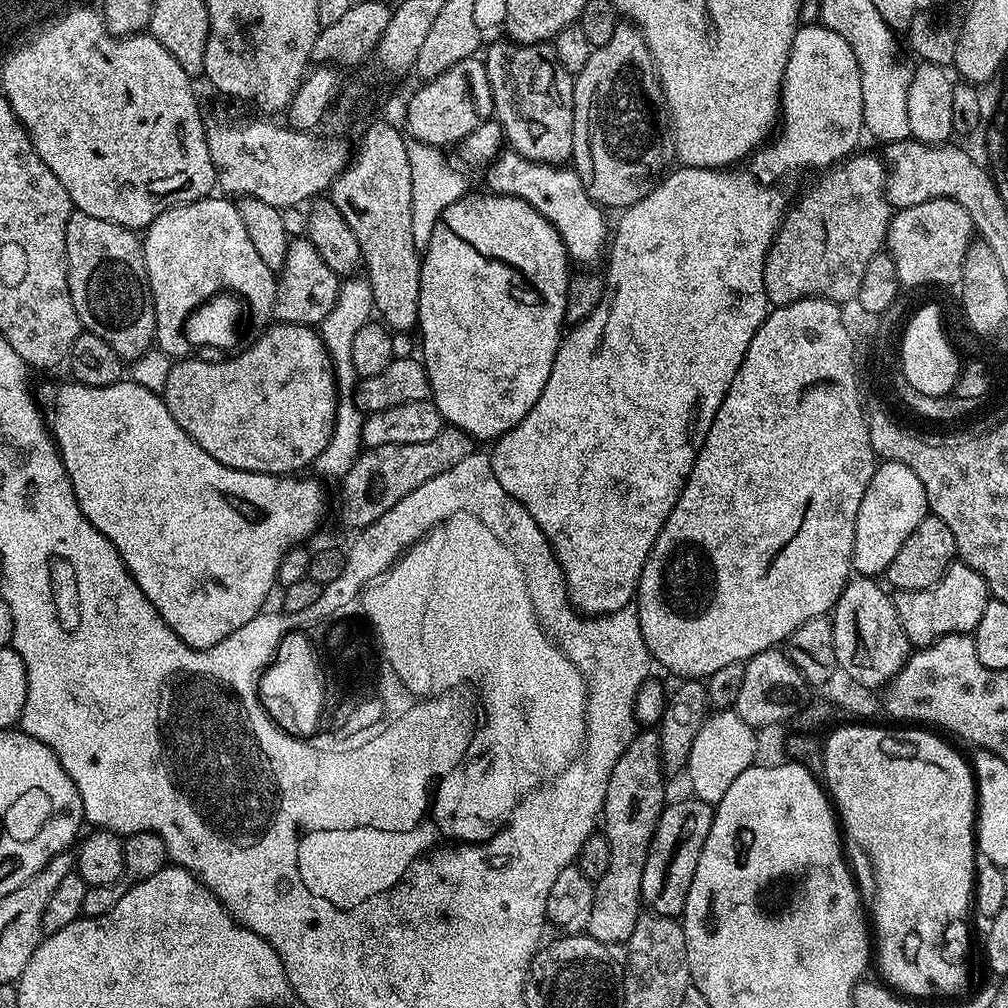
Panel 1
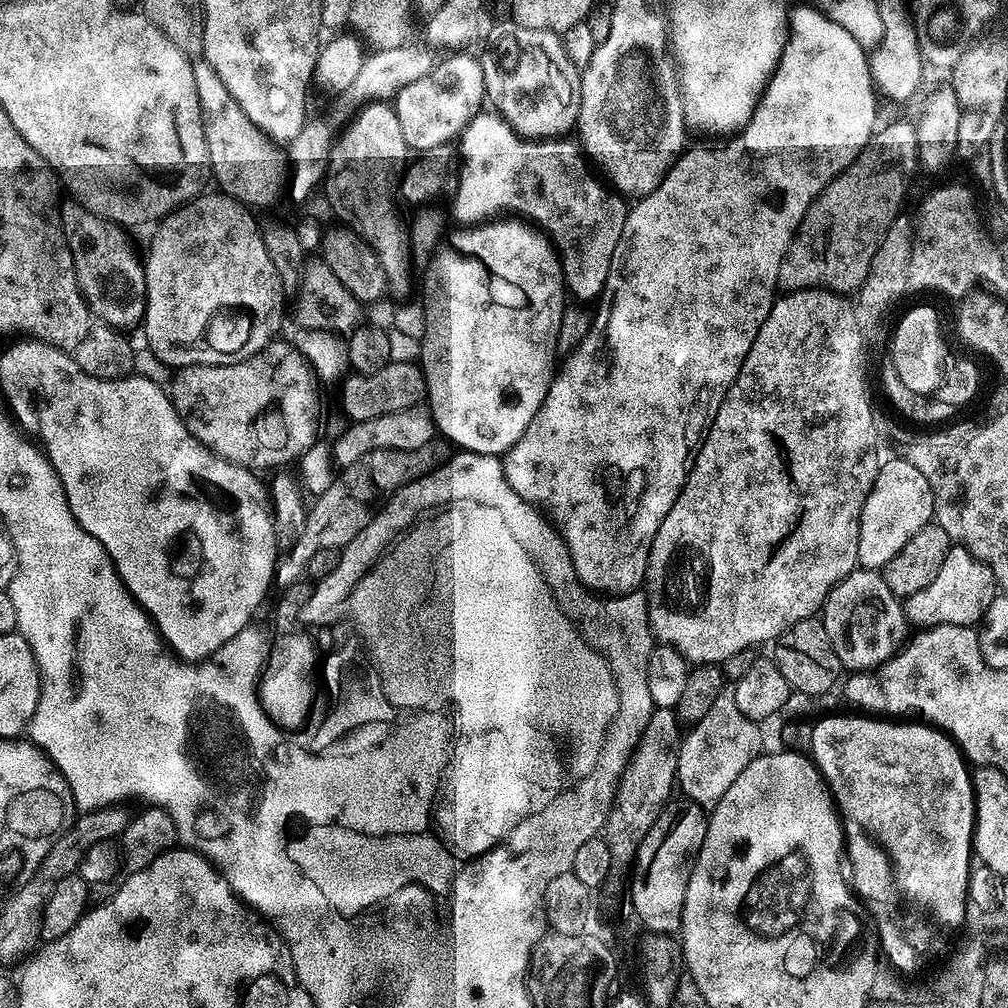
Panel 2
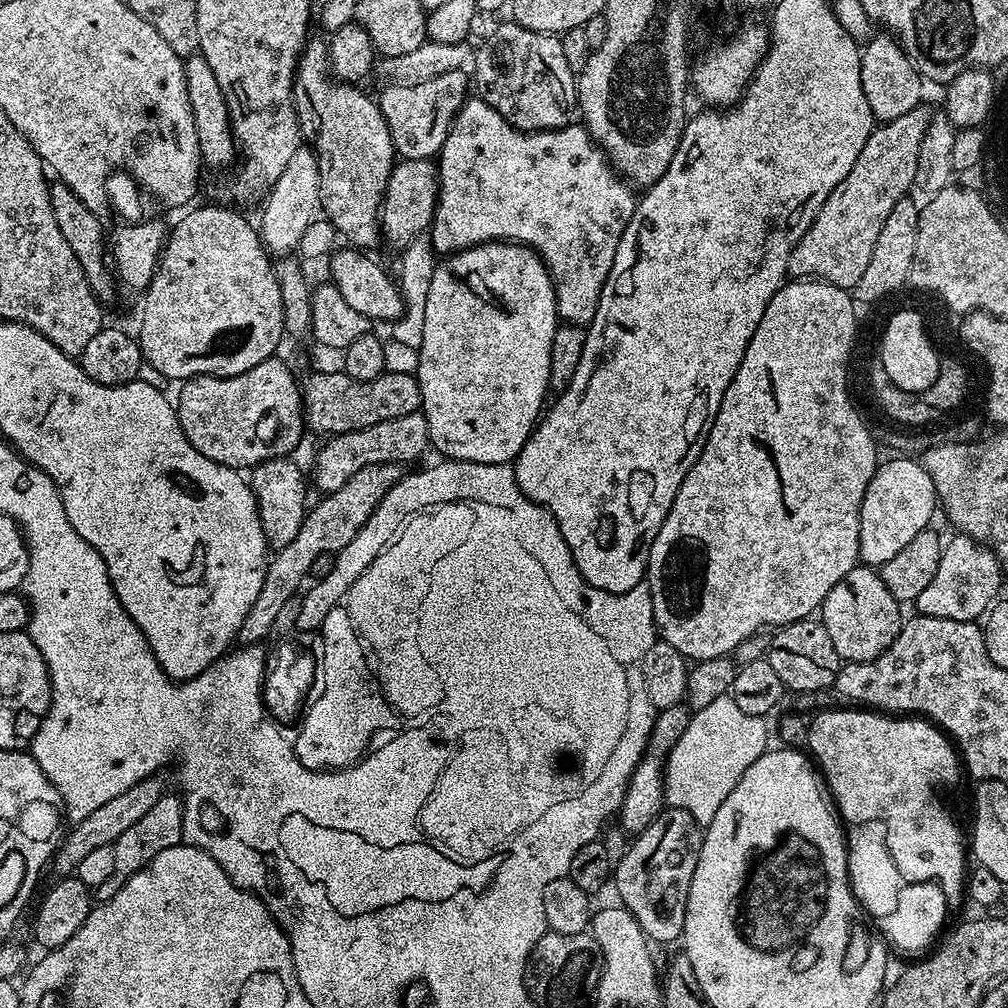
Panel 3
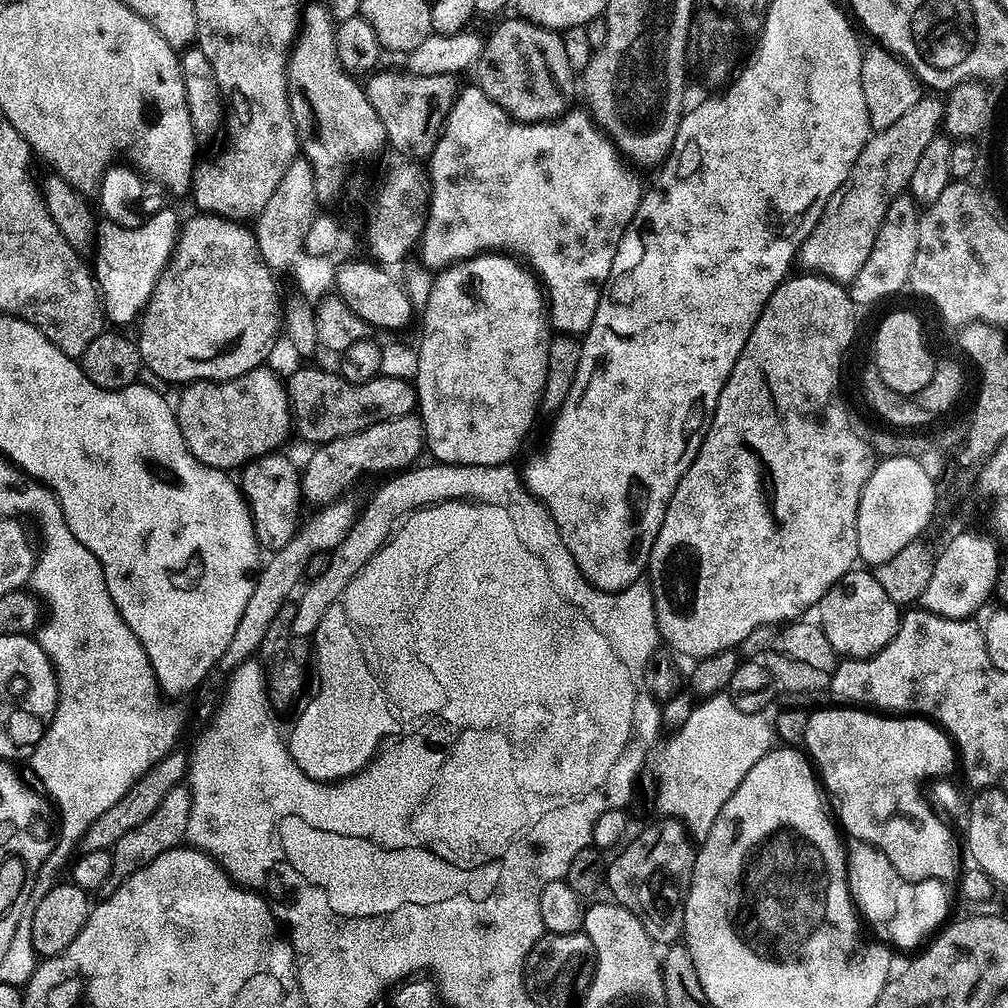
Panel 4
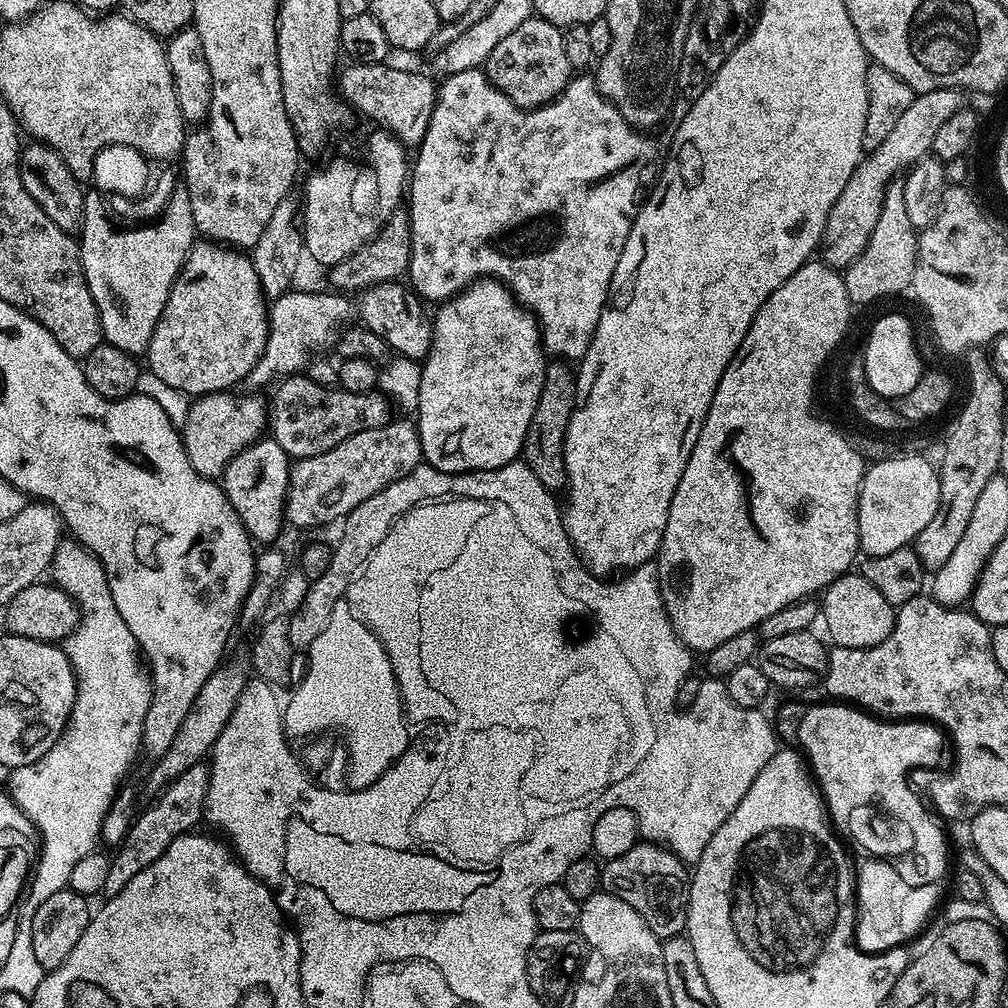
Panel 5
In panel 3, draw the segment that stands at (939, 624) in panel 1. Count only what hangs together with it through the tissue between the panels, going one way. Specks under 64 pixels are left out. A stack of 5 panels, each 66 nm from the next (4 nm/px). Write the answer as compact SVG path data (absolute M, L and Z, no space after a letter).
M956 534L953 537L952 541L944 544L944 553L938 562L938 574L934 574L930 586L926 586L922 594L918 594L914 608L919 615L930 618L976 622L1001 595L1002 569L991 548L981 546L963 534Z

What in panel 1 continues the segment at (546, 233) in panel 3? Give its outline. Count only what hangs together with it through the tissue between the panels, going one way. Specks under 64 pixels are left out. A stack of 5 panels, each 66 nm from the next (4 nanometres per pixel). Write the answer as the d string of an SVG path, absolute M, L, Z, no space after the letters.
M504 150L487 165L486 171L488 171L487 191L489 193L522 198L527 204L534 206L534 210L538 210L538 214L542 214L542 218L550 221L554 230L558 230L558 234L568 251L569 261L573 265L592 264L599 256L601 259L605 255L606 245L610 240L610 220L608 224L607 218L604 217L607 216L605 209L594 203L590 194L586 194L575 168L555 164L536 164L533 160L522 158L514 151Z

